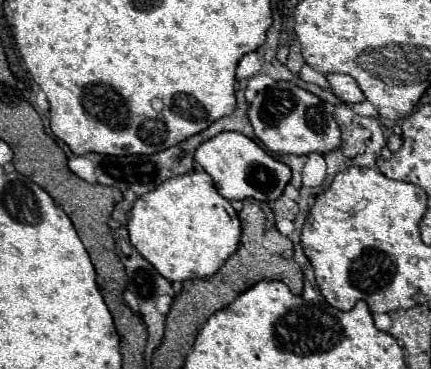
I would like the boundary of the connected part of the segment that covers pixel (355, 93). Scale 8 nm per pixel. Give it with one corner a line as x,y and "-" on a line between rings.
329,72
325,74
331,92
341,98
345,104
353,104
353,102
361,102
365,96
359,90
359,86
355,84
355,80
349,74
341,74
341,72

